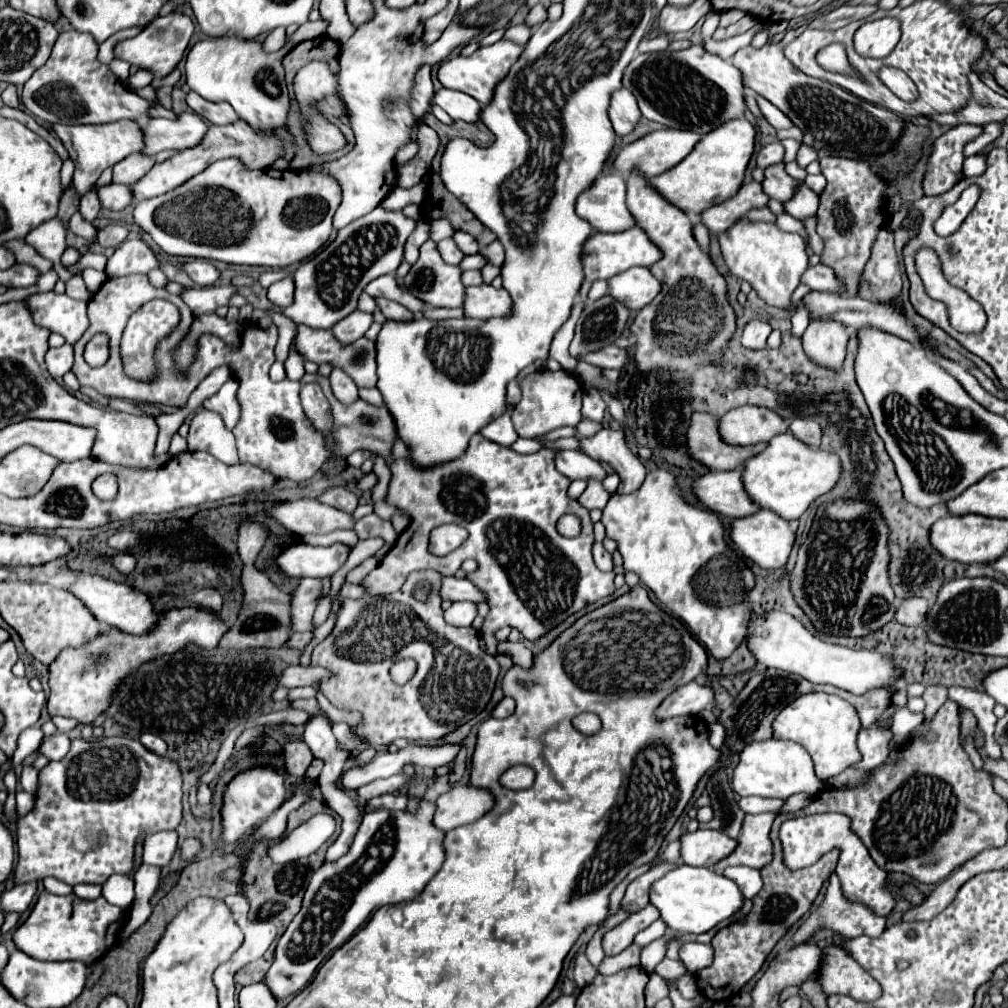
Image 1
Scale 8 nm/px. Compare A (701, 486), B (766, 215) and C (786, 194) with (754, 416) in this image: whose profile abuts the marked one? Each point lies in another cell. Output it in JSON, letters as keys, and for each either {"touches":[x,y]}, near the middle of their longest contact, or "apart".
{"A":"apart","B":"apart","C":"apart"}

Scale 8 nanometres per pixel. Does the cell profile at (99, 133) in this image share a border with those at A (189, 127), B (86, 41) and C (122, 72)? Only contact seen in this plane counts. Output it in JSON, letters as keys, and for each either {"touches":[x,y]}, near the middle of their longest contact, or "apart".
{"A":{"touches":[143,138]},"B":{"touches":[97,123]},"C":"apart"}

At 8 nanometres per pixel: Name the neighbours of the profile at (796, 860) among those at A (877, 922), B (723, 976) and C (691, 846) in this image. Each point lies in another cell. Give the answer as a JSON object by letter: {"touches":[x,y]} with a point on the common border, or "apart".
{"A":{"touches":[855,901]},"B":{"touches":[798,868]},"C":"apart"}

